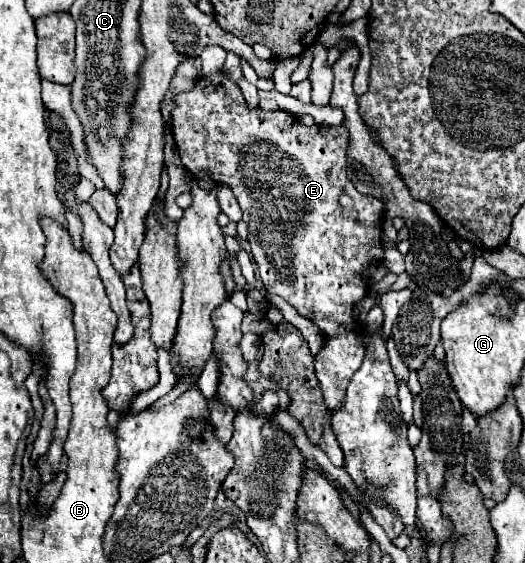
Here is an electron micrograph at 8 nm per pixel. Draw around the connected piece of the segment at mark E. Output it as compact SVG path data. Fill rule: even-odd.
M213 73L213 75L205 75L201 77L193 89L189 91L183 91L181 95L177 95L177 99L173 99L173 115L171 115L171 129L173 129L173 135L175 135L175 143L177 143L177 151L179 151L179 157L181 157L181 163L183 167L195 175L195 177L203 177L205 171L213 177L213 181L217 183L225 183L233 189L241 209L243 209L243 221L247 221L247 227L249 227L249 245L251 245L251 253L253 253L253 259L259 267L259 275L261 275L261 281L265 285L265 289L269 293L275 293L279 297L283 297L291 307L297 309L297 313L305 319L309 319L311 323L315 323L323 333L325 333L325 345L319 349L319 353L315 355L315 371L317 371L317 379L321 383L321 389L323 389L323 399L325 399L325 405L329 405L333 411L339 409L343 403L345 403L345 391L347 391L347 385L353 377L353 373L361 367L363 359L365 359L365 325L361 321L355 319L355 305L367 297L369 293L369 283L365 281L363 277L363 271L367 271L371 265L379 265L383 263L383 213L385 213L385 201L375 197L375 195L361 195L357 193L357 189L353 187L353 183L349 181L347 177L347 149L349 149L349 131L343 127L343 125L337 125L337 127L325 127L325 125L313 125L313 127L305 127L299 123L299 119L287 111L265 111L265 109L249 109L247 103L245 103L245 97L239 89L239 85L229 79L225 73ZM341 193L349 193L355 201L355 207L351 213L345 213L341 207L339 207L339 195Z

